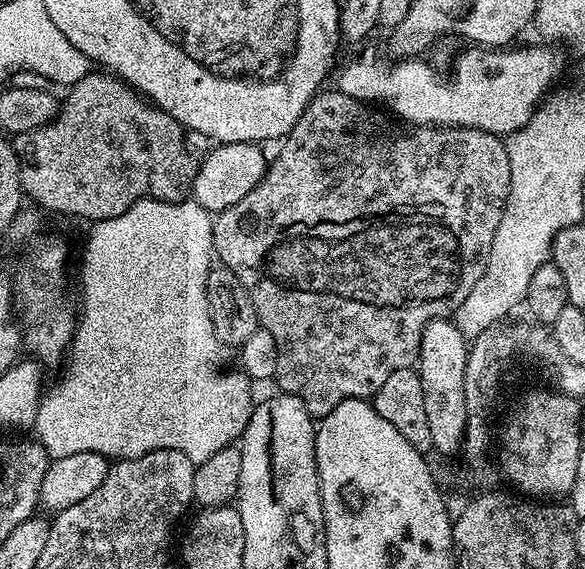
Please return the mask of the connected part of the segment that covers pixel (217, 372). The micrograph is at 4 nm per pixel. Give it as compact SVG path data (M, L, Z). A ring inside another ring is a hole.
M140 198L130 208L126 208L126 212L122 212L118 216L113 218L107 218L101 222L91 223L90 229L92 230L88 234L88 243L84 246L84 259L80 262L80 282L84 285L84 303L81 304L80 310L78 306L78 321L74 326L74 333L72 335L72 343L70 349L66 354L66 363L68 367L64 370L64 375L60 378L60 383L57 386L47 387L46 393L43 395L42 401L37 408L37 416L34 423L35 441L40 443L49 459L61 458L62 456L74 456L74 452L98 452L102 457L109 460L119 460L121 458L137 458L143 454L149 454L151 450L177 450L182 452L189 458L193 464L199 464L206 461L210 456L214 456L214 452L218 452L222 448L233 445L243 434L246 424L250 420L252 415L252 408L254 405L254 397L252 398L252 386L247 374L236 370L224 370L224 353L226 353L226 347L224 343L218 340L218 336L214 336L214 328L210 324L210 312L208 311L208 305L206 304L206 276L210 269L210 261L208 262L208 254L213 253L212 249L212 223L214 221L213 215L209 211L204 210L194 200L185 200L182 202L159 202L153 198Z

